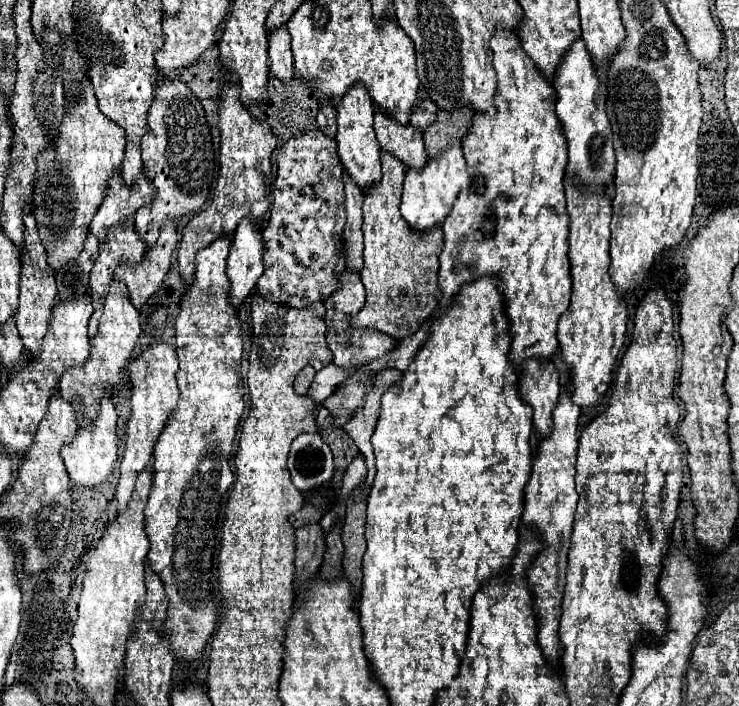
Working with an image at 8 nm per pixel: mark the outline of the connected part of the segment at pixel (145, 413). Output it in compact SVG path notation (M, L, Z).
M154 343L146 353L136 357L126 369L126 375L132 381L132 401L130 401L132 415L128 421L128 439L126 439L124 457L120 463L120 481L118 481L118 487L114 493L114 497L118 501L116 513L124 513L138 475L142 471L146 471L148 467L152 467L154 445L156 445L160 433L164 431L168 419L176 411L176 403L180 397L180 391L176 385L176 371L178 371L176 353L172 347L168 347L164 343Z

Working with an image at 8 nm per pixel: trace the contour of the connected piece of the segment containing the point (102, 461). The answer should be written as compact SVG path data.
M108 395L102 401L102 409L100 409L98 419L92 425L88 425L86 429L78 429L74 441L68 447L64 447L60 455L64 459L70 481L78 489L98 487L100 483L104 483L112 475L114 463L118 459L118 447L116 447L116 411L114 411L114 405Z

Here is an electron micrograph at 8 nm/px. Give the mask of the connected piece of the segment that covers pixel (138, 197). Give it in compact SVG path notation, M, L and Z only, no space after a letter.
M140 173L140 181L136 181L134 187L136 189L128 189L128 185L124 185L120 181L120 175L116 175L110 181L110 191L102 201L100 211L94 215L94 219L90 223L90 233L100 243L106 241L110 227L122 225L128 219L132 221L140 207L152 203L156 189L152 189L152 185L148 185L148 179L144 177L144 173Z

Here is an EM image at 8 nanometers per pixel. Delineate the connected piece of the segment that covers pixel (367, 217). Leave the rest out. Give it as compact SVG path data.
M382 151L382 181L380 181L380 185L376 185L376 189L370 189L364 197L364 225L362 225L364 269L360 273L360 279L366 289L366 305L350 321L350 325L356 329L376 329L398 341L416 333L420 329L422 321L434 311L434 307L438 303L440 289L438 289L436 279L438 279L438 255L442 251L442 229L440 227L424 233L424 237L416 237L416 233L412 233L412 229L408 229L408 225L402 221L398 205L400 205L404 177L406 177L406 167L394 155Z

